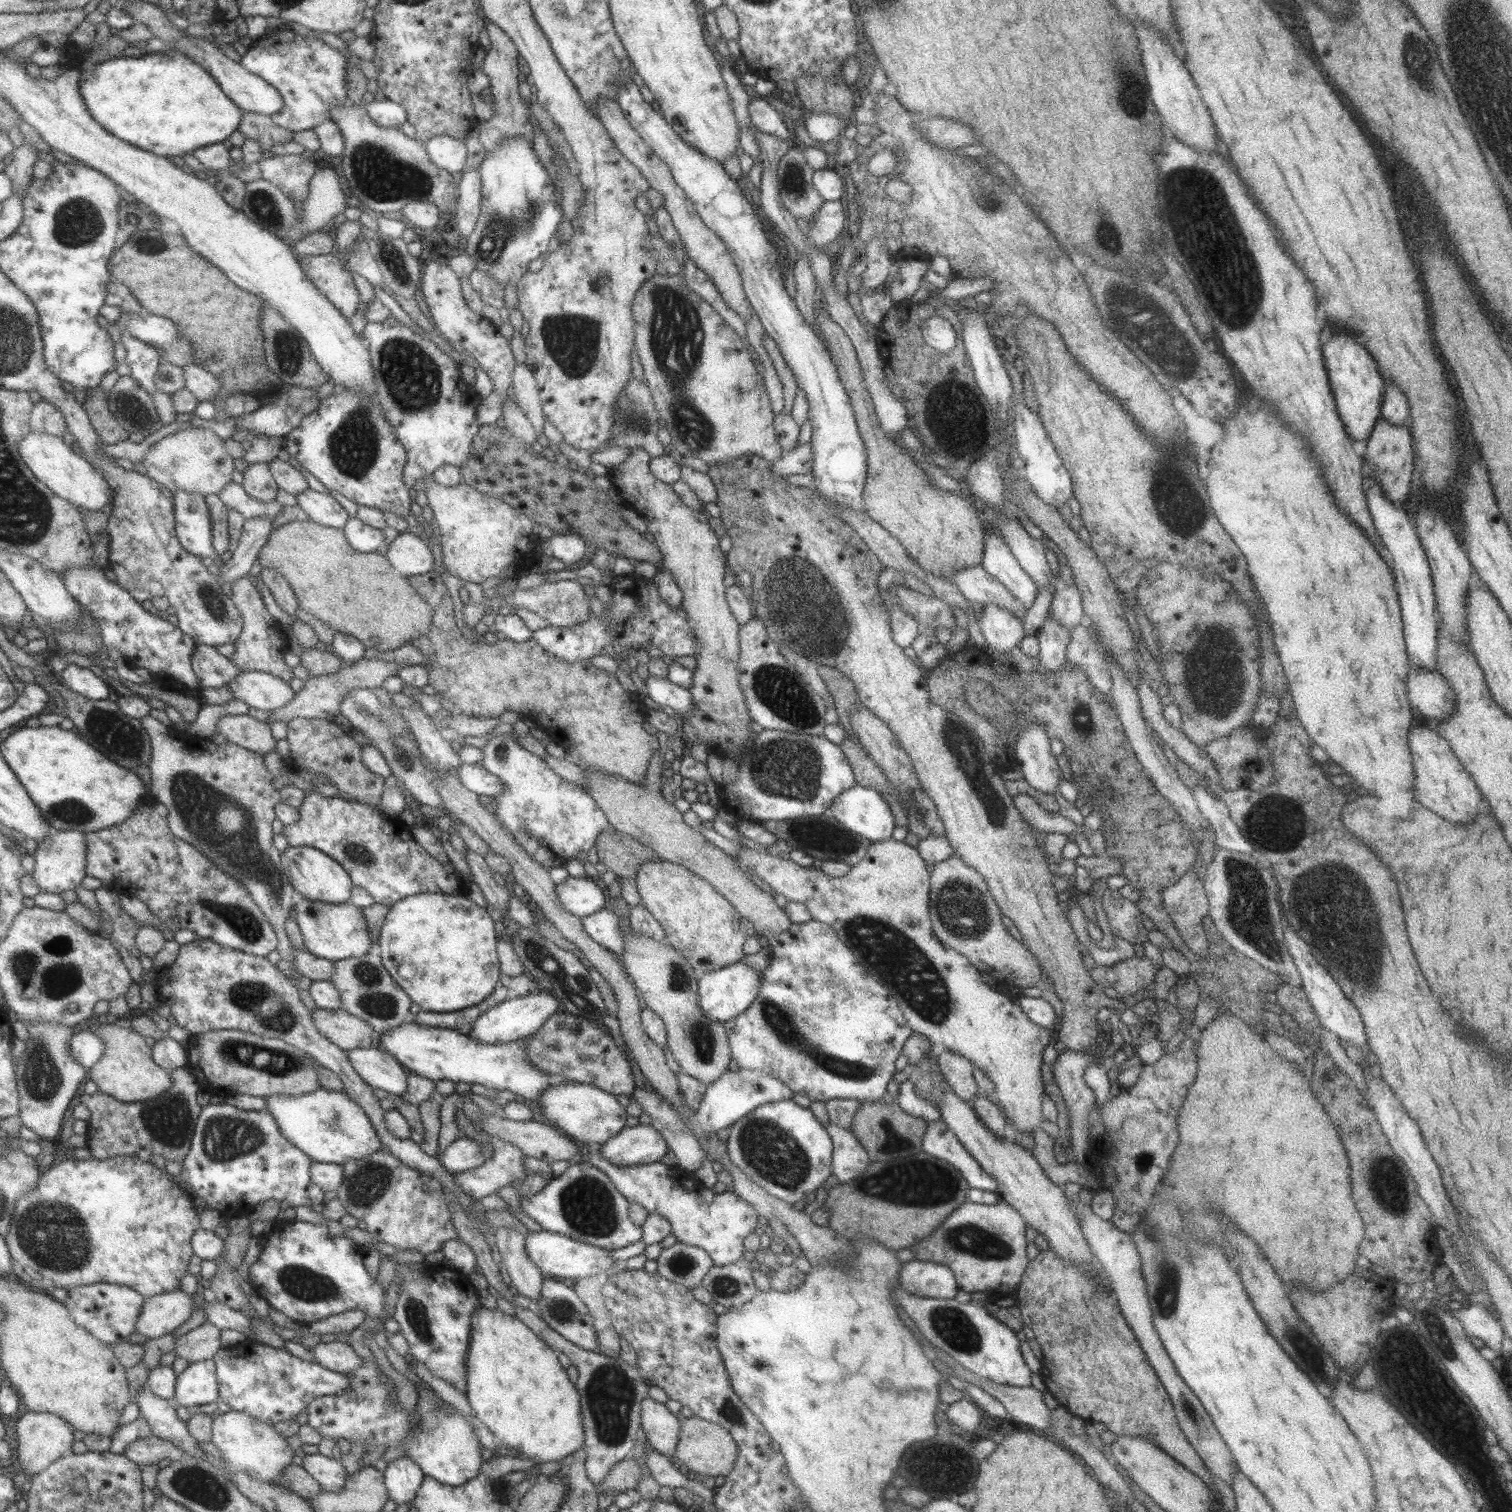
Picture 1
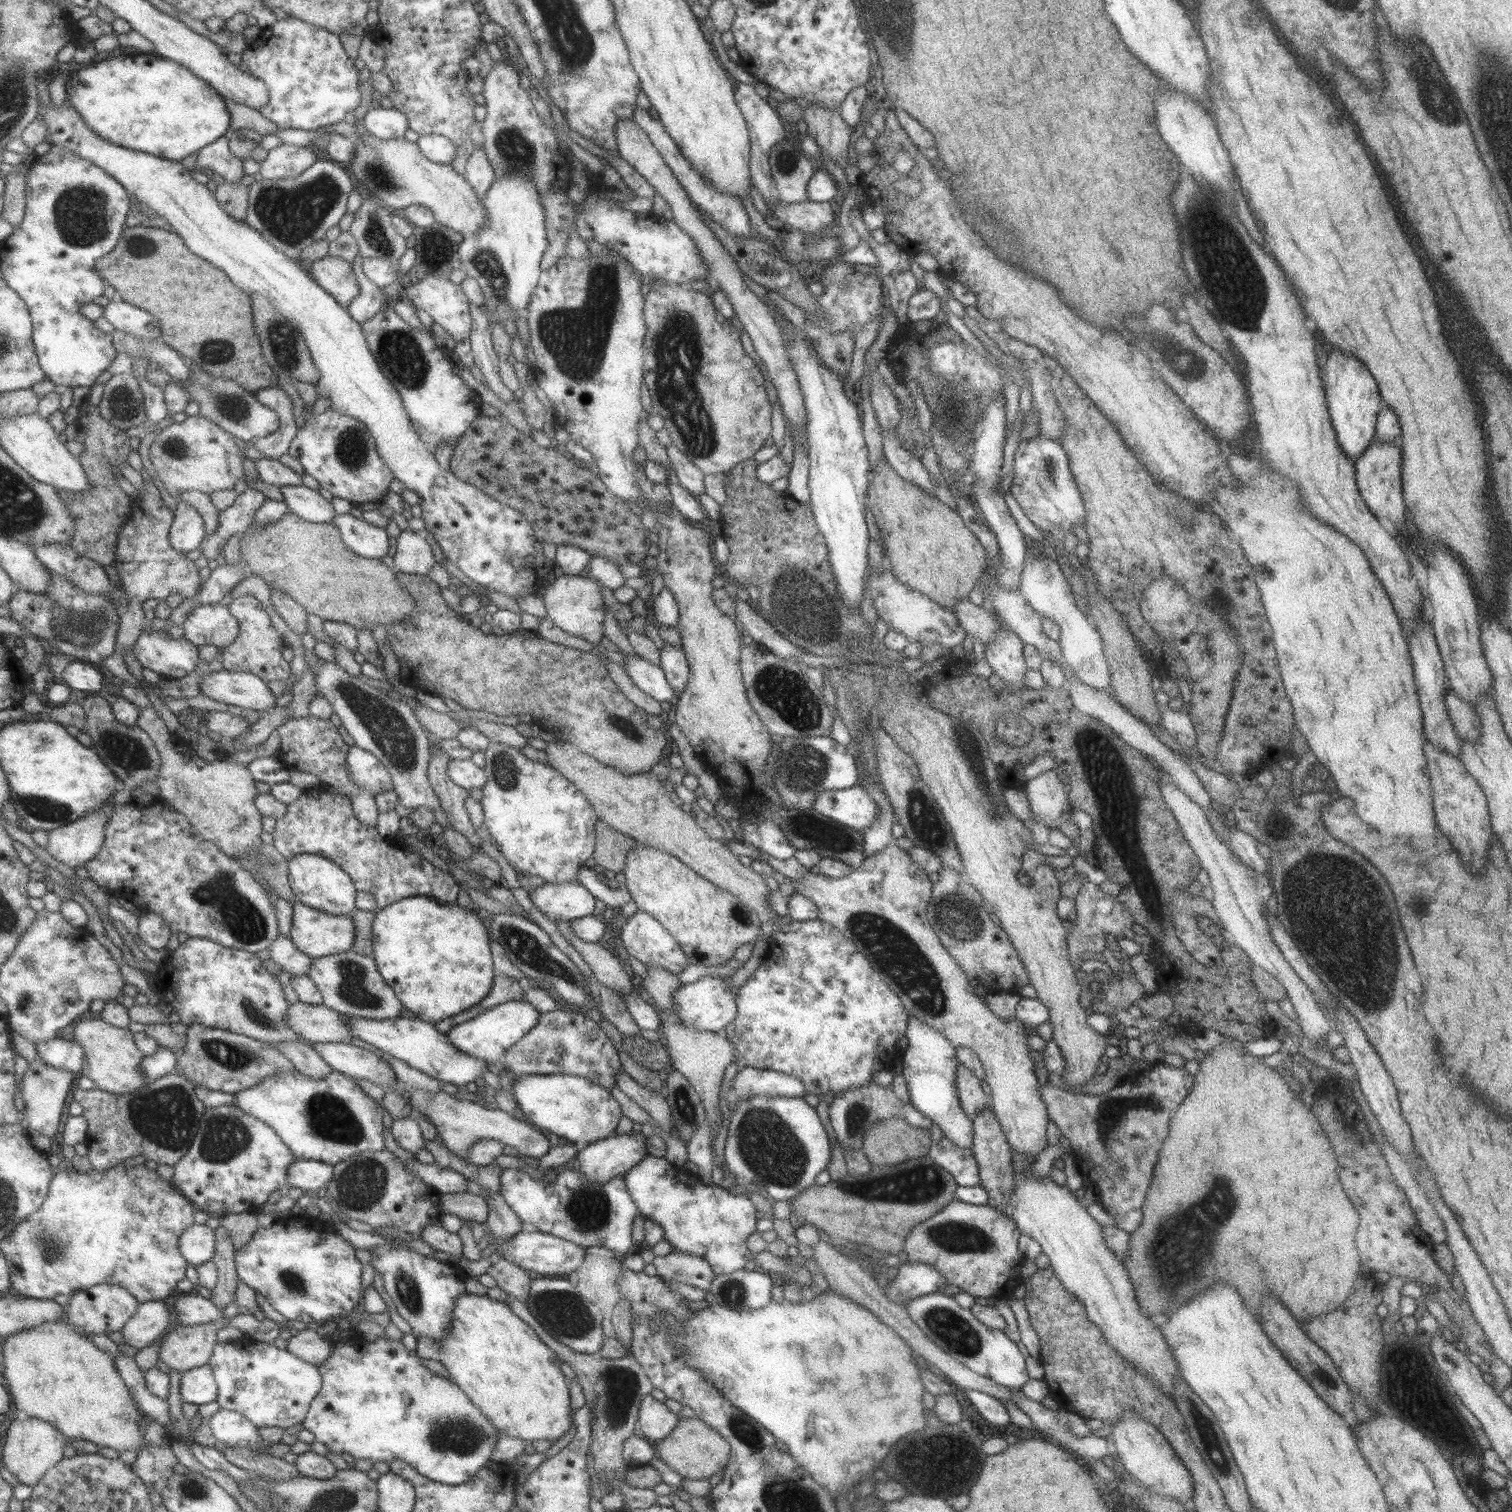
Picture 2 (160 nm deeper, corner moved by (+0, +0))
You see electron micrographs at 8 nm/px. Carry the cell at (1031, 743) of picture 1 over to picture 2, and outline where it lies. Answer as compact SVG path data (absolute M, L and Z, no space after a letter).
M1053 769L1040 772L1027 780L1021 790L1028 798L1033 821L1045 828L1059 828L1062 822L1061 814L1067 810L1068 793L1063 789L1063 784Z

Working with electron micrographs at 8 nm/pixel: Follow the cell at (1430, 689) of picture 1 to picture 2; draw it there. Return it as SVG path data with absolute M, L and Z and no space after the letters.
M1446 688L1442 699L1457 736L1464 742L1477 742L1481 736L1481 721L1478 714L1450 689Z

